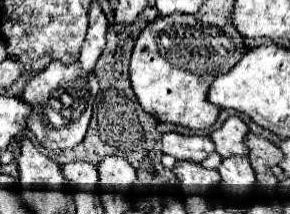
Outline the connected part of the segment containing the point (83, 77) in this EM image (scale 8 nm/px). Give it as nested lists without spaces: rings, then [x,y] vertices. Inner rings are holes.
[[[51,61],[39,75],[35,75],[25,85],[21,99],[33,107],[27,117],[27,127],[35,133],[37,141],[43,147],[49,149],[75,147],[77,143],[83,141],[87,133],[97,91],[99,91],[97,77],[93,73],[85,73],[79,63],[63,65],[61,61]]]

